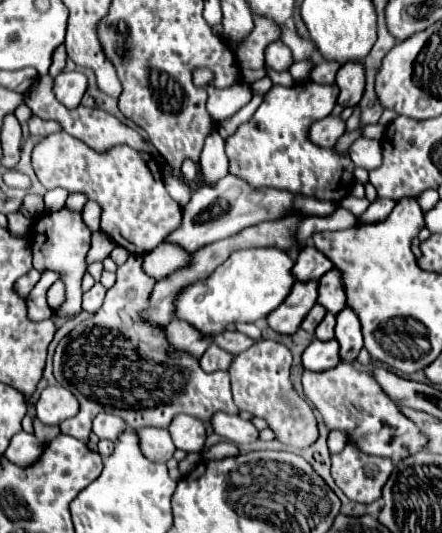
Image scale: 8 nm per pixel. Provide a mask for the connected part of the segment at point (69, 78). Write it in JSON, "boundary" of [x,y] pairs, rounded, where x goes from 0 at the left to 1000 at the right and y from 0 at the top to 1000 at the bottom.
{"boundary":[[[138,137],[124,144],[120,174],[152,205],[170,205],[183,193],[183,182],[197,167],[197,144],[188,137]]]}

